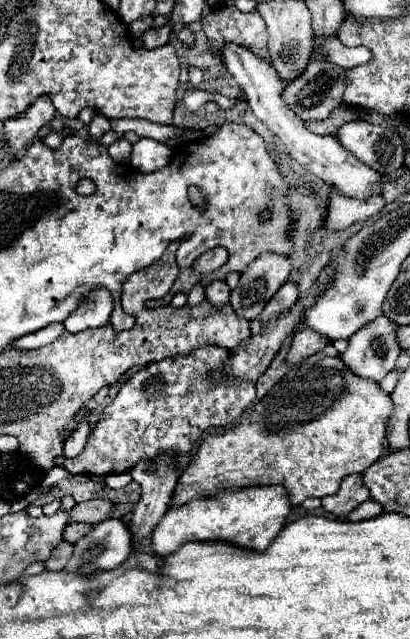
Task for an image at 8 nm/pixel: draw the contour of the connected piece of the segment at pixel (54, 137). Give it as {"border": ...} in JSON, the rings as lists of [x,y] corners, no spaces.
{"border":[[[63,129],[60,132],[51,132],[44,139],[43,142],[50,148],[58,148],[62,141],[69,135],[70,131],[68,129]]]}

